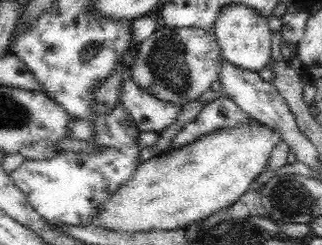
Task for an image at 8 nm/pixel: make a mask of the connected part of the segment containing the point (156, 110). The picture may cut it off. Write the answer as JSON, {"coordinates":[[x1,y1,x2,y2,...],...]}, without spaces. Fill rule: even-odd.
{"coordinates":[[130,77,122,79,117,102,130,115,138,130,159,132,165,129,183,112,184,106,174,106,170,102,160,102,149,91,142,90]]}

